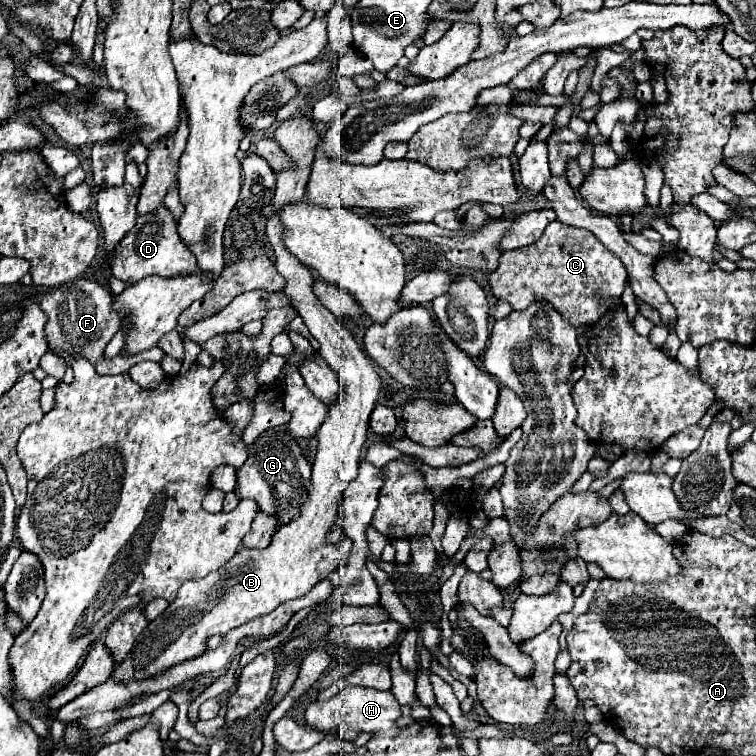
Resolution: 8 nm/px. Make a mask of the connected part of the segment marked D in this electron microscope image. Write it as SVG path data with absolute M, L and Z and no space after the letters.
M165 204L157 206L153 210L155 214L141 214L137 216L135 226L121 238L121 242L113 248L109 266L111 274L123 282L127 280L141 280L145 276L157 274L161 278L177 276L177 274L187 274L187 272L199 272L195 258L189 250L185 250L179 234L177 234L177 222L173 214L167 210Z

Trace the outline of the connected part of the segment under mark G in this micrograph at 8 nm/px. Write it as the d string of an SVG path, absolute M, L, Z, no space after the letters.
M287 426L269 428L261 432L251 446L247 446L249 458L237 468L237 486L241 498L255 500L267 514L281 516L279 526L299 516L299 506L307 500L307 484L311 480L311 462L303 456L299 442L287 432Z

